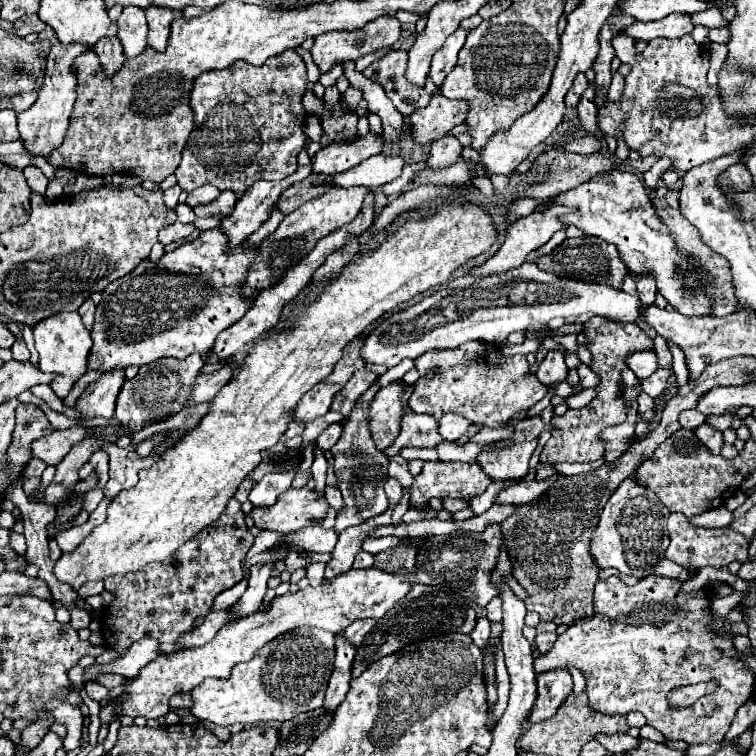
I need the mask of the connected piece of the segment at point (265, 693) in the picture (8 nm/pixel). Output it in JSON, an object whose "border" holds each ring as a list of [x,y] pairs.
{"border":[[[315,628],[291,630],[291,632],[281,634],[279,638],[271,640],[267,646],[263,646],[263,648],[255,654],[253,660],[235,664],[233,670],[231,670],[231,678],[227,678],[227,680],[223,680],[223,678],[207,678],[207,680],[203,680],[203,684],[191,692],[191,694],[193,694],[193,700],[195,700],[195,704],[191,706],[191,712],[193,712],[199,720],[209,720],[209,722],[219,724],[219,726],[231,726],[231,724],[255,726],[255,724],[259,724],[259,722],[285,722],[285,720],[291,720],[291,718],[295,718],[299,712],[311,712],[311,710],[317,710],[317,708],[323,706],[323,696],[325,696],[327,684],[329,684],[329,678],[331,678],[331,672],[333,672],[333,662],[335,662],[335,634],[325,632],[325,630],[315,630]]]}

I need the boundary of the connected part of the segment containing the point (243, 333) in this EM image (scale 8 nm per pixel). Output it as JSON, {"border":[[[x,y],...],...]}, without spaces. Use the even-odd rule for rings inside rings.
{"border":[[[371,194],[371,196],[367,196],[367,204],[363,204],[363,212],[361,212],[349,226],[343,226],[343,228],[339,228],[339,230],[335,230],[335,232],[323,236],[307,256],[303,256],[295,266],[291,266],[291,268],[287,270],[287,274],[285,274],[285,278],[283,278],[281,282],[277,282],[273,288],[263,290],[263,292],[255,298],[253,306],[245,312],[243,320],[239,320],[239,324],[227,328],[227,332],[221,332],[221,334],[217,336],[215,346],[213,346],[213,352],[217,354],[217,358],[225,360],[225,358],[233,356],[235,352],[239,352],[243,346],[253,344],[253,342],[259,340],[263,334],[267,334],[269,330],[273,330],[273,328],[277,326],[277,320],[279,320],[279,308],[283,308],[283,304],[287,304],[287,300],[291,300],[291,296],[297,296],[297,294],[299,294],[299,288],[303,288],[303,284],[307,284],[307,280],[311,280],[311,272],[315,272],[315,268],[323,262],[323,258],[327,258],[327,252],[335,252],[335,248],[341,248],[347,234],[355,234],[355,236],[363,234],[363,232],[371,226],[373,218],[375,218],[375,216],[373,216],[373,194]]]}

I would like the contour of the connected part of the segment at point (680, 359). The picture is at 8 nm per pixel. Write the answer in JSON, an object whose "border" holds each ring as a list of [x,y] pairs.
{"border":[[[666,340],[666,343],[673,357],[673,371],[676,375],[676,382],[679,387],[682,387],[688,383],[688,371],[684,354],[671,340]]]}

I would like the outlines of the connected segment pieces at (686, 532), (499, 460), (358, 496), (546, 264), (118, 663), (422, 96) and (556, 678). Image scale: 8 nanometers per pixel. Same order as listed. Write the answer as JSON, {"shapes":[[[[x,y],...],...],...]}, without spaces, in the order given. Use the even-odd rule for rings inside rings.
{"shapes":[[[[680,512],[670,514],[667,520],[667,530],[669,538],[671,538],[671,544],[669,544],[667,552],[665,552],[665,558],[681,564],[683,568],[687,568],[691,572],[701,570],[705,566],[723,568],[723,566],[727,566],[727,564],[731,564],[735,560],[741,562],[741,564],[749,562],[749,540],[743,534],[729,532],[727,528],[710,529],[694,526]],[[687,536],[691,536],[691,538],[687,538]]],[[[539,438],[531,442],[509,444],[505,448],[485,450],[477,456],[477,462],[487,472],[487,476],[491,476],[493,480],[521,478],[529,470],[529,458],[533,456],[537,444],[539,444]]],[[[373,382],[369,386],[369,390],[357,398],[351,414],[345,418],[341,438],[331,448],[335,476],[337,476],[337,488],[341,490],[343,502],[345,502],[336,517],[334,529],[338,533],[387,510],[387,496],[383,492],[383,486],[389,478],[389,474],[387,474],[389,458],[383,456],[383,452],[375,446],[375,442],[371,438],[371,428],[369,428],[369,408],[371,408],[371,402],[377,392],[379,392],[379,384]]],[[[595,236],[567,238],[563,244],[559,244],[559,248],[553,248],[551,254],[539,256],[535,264],[541,270],[553,272],[561,278],[573,278],[579,282],[599,282],[599,284],[609,284],[613,288],[621,288],[621,280],[627,274],[625,264],[619,260],[619,254],[615,252],[615,246]]],[[[151,638],[137,640],[135,644],[131,644],[131,648],[127,650],[125,656],[113,660],[111,664],[89,666],[85,680],[95,680],[97,674],[101,674],[101,672],[113,672],[113,674],[121,674],[125,678],[135,678],[139,674],[139,670],[159,654],[157,646],[159,646],[159,642],[151,640]]],[[[391,50],[387,56],[367,66],[363,74],[383,86],[387,98],[395,104],[399,112],[411,114],[415,108],[427,106],[427,100],[431,96],[425,92],[425,88],[415,88],[413,84],[407,84],[405,68],[407,68],[407,52]]],[[[559,670],[537,674],[537,700],[535,708],[531,710],[529,722],[539,724],[551,718],[571,692],[573,692],[573,680],[569,672]]]]}

